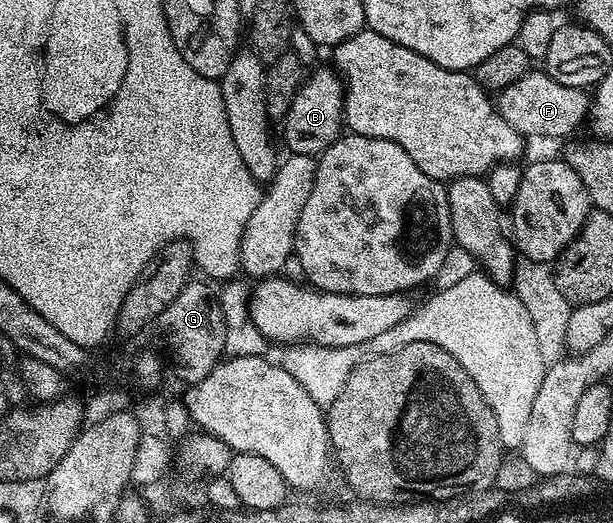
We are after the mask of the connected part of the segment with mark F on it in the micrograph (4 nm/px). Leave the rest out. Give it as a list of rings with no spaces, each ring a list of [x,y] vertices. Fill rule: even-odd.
[[[531,71],[524,79],[516,79],[512,87],[504,87],[496,97],[498,113],[521,133],[523,138],[566,137],[577,131],[590,116],[592,97],[580,87],[564,87],[544,71]]]

